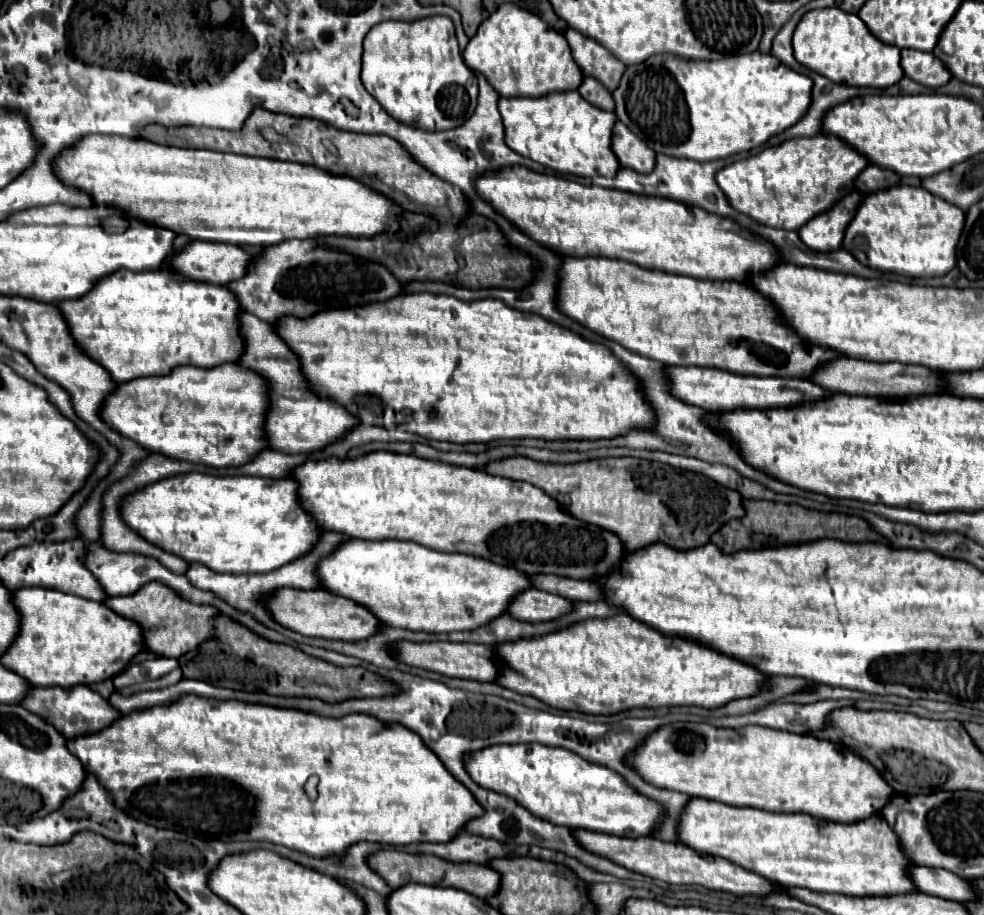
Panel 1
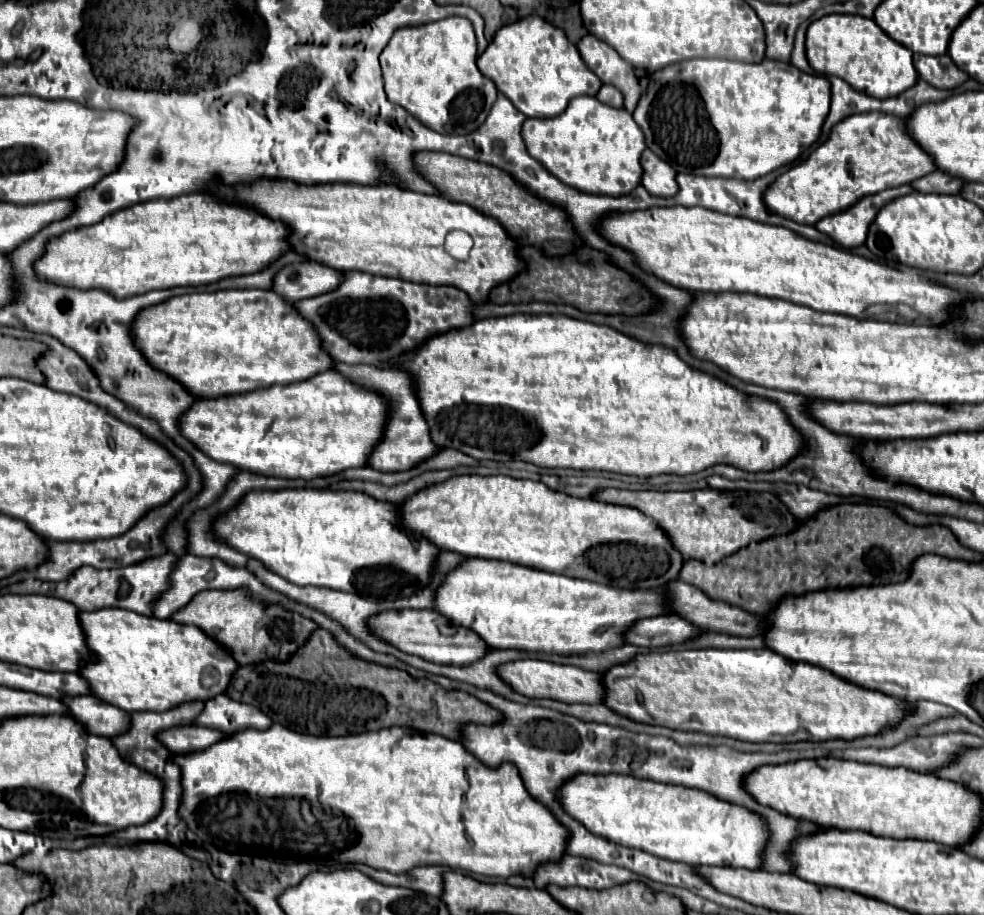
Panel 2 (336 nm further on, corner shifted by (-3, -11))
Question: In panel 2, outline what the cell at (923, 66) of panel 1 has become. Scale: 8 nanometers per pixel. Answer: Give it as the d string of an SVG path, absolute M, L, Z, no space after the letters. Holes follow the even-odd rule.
M948 54L944 56L914 56L914 68L924 82L930 82L934 88L956 88L968 80L968 74L962 72Z

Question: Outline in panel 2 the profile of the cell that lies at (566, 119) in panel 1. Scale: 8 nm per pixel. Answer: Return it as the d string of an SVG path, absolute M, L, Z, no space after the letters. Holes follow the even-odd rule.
M578 96L572 98L568 108L554 118L526 118L522 126L522 138L526 144L528 154L542 162L542 166L560 178L564 184L590 192L590 194L608 194L608 196L618 196L618 194L628 194L634 190L634 186L640 184L642 176L642 166L640 166L640 154L646 148L644 134L634 122L632 114L628 114L624 108L612 108L602 102L598 102L594 96Z

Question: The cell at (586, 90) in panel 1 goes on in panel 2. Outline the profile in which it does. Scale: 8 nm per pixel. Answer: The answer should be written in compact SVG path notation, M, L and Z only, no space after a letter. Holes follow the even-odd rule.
M602 86L596 94L596 98L608 106L614 106L614 108L622 108L622 92L614 86Z

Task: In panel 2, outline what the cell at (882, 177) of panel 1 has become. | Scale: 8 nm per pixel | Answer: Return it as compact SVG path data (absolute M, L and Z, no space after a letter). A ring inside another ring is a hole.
M934 170L932 174L926 174L926 178L918 178L910 184L916 192L938 192L938 194L958 194L962 188L962 182L954 182L952 178L946 178L946 174L938 174Z

